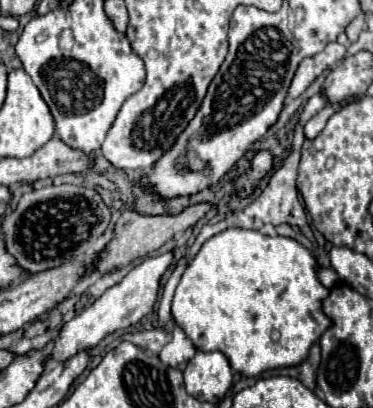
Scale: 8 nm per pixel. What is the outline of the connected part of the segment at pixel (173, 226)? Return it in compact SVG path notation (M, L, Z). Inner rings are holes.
M197 203L197 205L189 205L187 209L183 209L181 213L177 215L141 215L139 211L129 211L125 209L117 221L117 227L115 227L115 235L113 239L107 243L103 255L101 255L101 261L95 269L103 271L103 269L117 269L117 267L123 267L123 265L129 265L133 259L137 257L143 257L155 249L159 249L165 241L173 239L175 233L179 231L185 231L187 227L193 227L201 217L205 217L205 213L211 209L213 205L211 203Z

